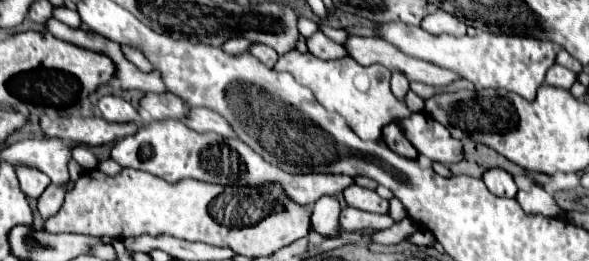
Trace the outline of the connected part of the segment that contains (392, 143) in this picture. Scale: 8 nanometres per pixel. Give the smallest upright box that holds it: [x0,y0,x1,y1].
[383,121,417,159]

